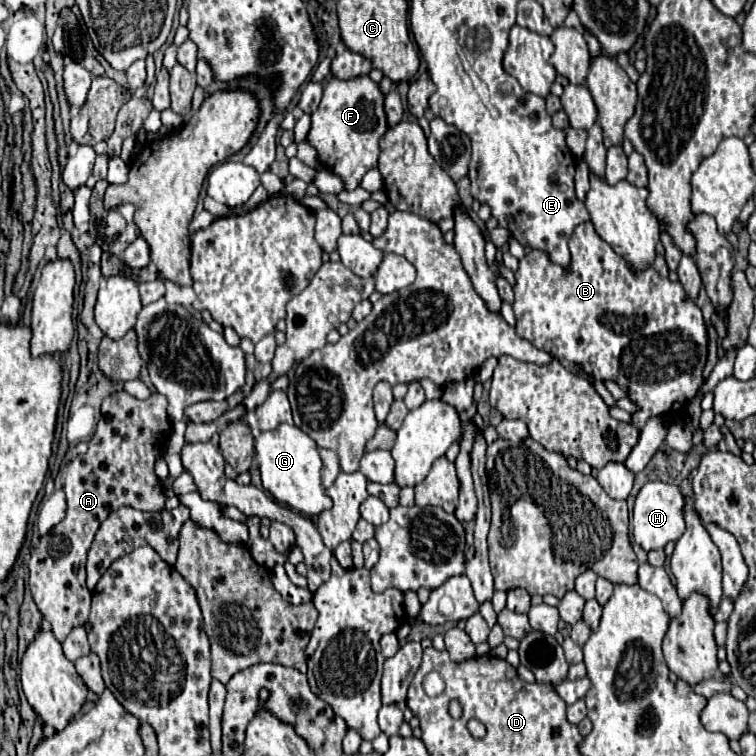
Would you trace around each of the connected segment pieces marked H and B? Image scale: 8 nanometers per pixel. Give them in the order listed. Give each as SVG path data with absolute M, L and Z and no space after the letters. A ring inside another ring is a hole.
M649 481L641 487L635 509L633 509L633 539L645 551L663 549L669 541L677 541L685 533L685 519L683 519L683 503L685 497L681 495L677 485L663 483L663 481Z
M587 221L587 223L583 223L583 225L579 225L579 227L575 229L575 233L573 233L571 239L569 239L569 249L571 249L571 267L569 267L569 271L565 271L563 267L551 263L551 259L549 259L543 251L531 251L529 255L525 255L525 257L519 261L519 271L515 273L517 283L515 283L515 287L513 287L513 289L515 289L513 311L515 311L515 317L517 317L517 335L523 337L523 339L527 339L527 341L529 341L531 345L535 345L537 349L543 349L543 351L551 353L551 355L557 357L557 359L565 357L565 359L569 359L569 361L573 361L573 363L583 363L585 371L587 371L587 373L593 373L595 377L603 377L605 381L607 381L607 379L615 381L615 383L627 393L627 397L629 397L633 403L637 403L637 407L639 407L639 409L631 415L631 425L633 425L633 427L643 429L643 423L647 423L651 417L661 417L670 423L676 421L677 417L669 416L669 413L673 412L673 403L686 403L693 399L697 391L699 391L699 387L701 387L701 381L703 381L701 373L703 373L705 359L707 359L707 331L705 331L705 323L703 323L701 309L687 297L687 293L683 291L683 287L681 287L679 281L673 283L673 281L669 281L669 279L659 277L657 271L655 271L653 267L647 269L647 271L643 271L643 273L633 273L633 271L629 269L627 261L625 261L621 255L617 255L617 253L609 247L609 243L605 243L605 241L597 235L597 231L595 231L595 227L593 227L591 221ZM691 337L703 337L703 341L701 341L701 343L691 343Z

